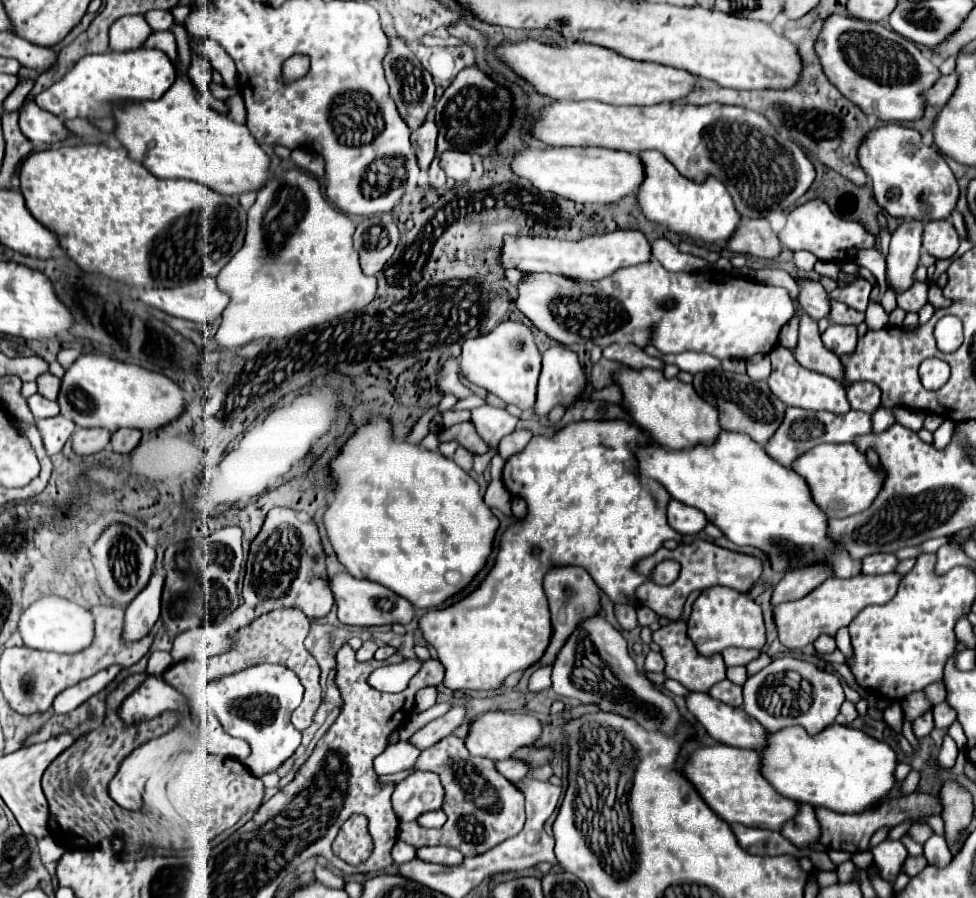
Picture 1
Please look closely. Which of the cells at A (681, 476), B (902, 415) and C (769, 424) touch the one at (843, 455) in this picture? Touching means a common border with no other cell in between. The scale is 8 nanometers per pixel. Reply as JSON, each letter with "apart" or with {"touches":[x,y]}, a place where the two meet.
{"A":{"touches":[810,492]},"B":"apart","C":"apart"}

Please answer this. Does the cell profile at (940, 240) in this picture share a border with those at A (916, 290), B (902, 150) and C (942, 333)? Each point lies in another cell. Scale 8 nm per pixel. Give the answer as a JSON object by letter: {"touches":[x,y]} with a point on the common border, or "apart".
{"A":"apart","B":{"touches":[936,219]},"C":"apart"}

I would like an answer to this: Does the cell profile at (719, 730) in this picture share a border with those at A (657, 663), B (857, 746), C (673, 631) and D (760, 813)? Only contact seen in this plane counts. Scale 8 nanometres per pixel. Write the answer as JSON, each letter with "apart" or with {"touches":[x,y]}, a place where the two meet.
{"A":"apart","B":{"touches":[767,743]},"C":{"touches":[699,691]},"D":{"touches":[739,747]}}

